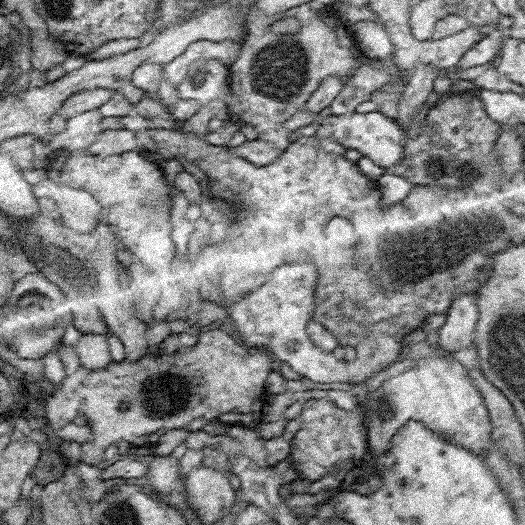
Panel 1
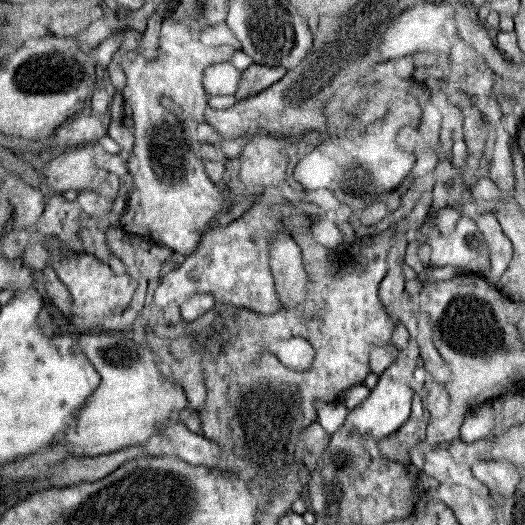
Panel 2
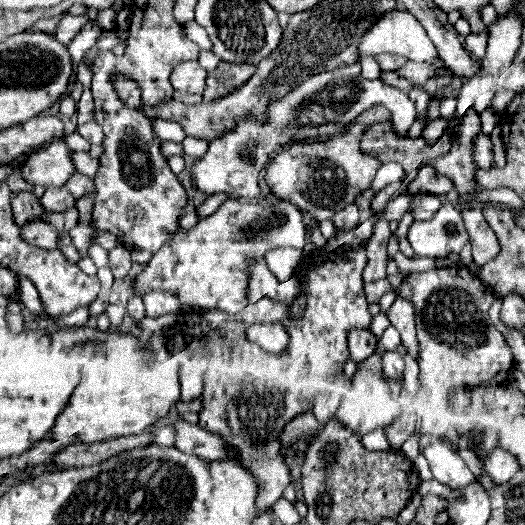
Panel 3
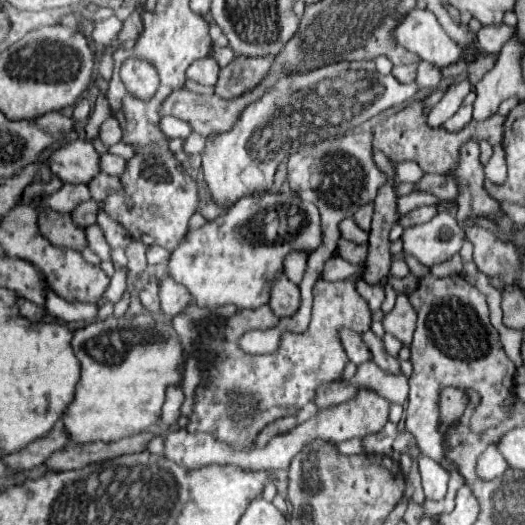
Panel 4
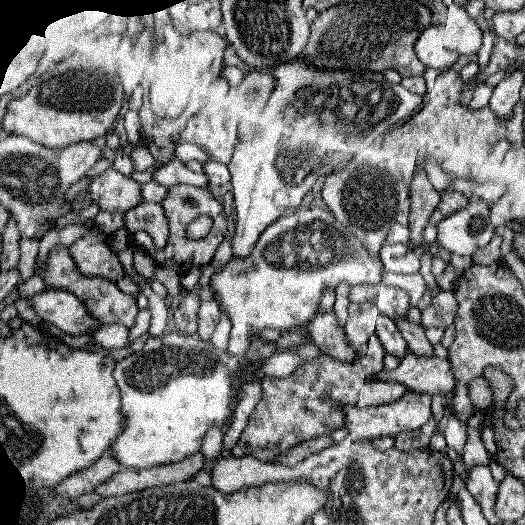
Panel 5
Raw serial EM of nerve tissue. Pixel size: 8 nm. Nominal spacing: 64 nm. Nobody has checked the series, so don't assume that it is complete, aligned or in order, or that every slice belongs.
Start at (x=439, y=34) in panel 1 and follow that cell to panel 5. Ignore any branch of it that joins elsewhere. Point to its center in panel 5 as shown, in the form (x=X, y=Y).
(x=484, y=488)

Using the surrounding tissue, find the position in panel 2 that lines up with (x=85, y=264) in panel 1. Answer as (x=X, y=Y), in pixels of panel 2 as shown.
(x=312, y=98)

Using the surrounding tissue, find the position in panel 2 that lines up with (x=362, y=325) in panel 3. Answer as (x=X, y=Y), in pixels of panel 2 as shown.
(x=382, y=336)

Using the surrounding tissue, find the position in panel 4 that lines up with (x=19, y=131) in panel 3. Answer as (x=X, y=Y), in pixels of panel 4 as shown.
(x=34, y=127)

